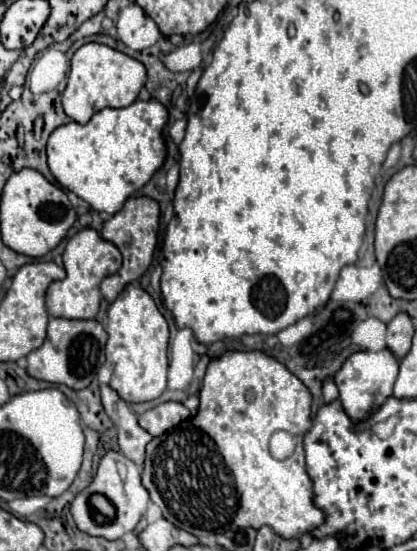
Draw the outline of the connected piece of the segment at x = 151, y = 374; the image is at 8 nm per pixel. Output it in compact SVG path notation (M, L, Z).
M128 284L108 308L106 366L112 370L110 386L124 402L148 402L166 390L168 376L168 322L152 296L138 284Z

